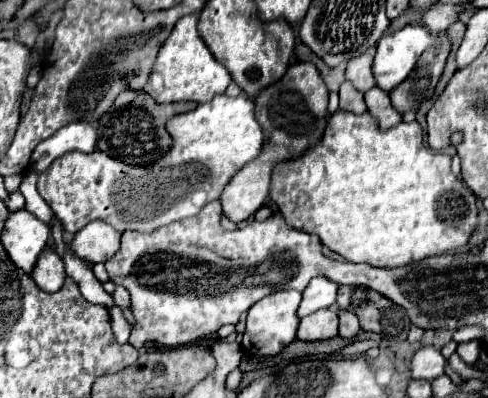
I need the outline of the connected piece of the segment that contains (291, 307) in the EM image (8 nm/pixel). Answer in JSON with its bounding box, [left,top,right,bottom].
[243,291,301,355]

